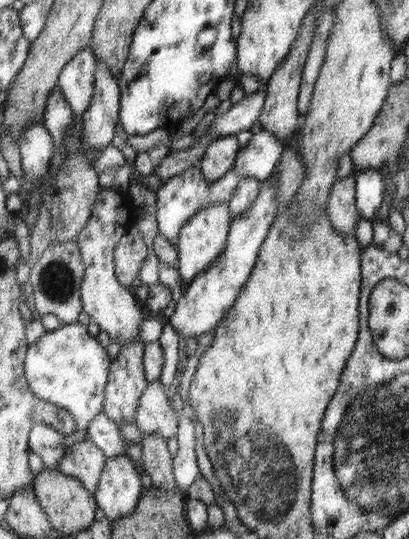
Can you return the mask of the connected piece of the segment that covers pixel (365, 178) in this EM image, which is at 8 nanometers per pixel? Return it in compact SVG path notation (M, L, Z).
M374 169L359 170L356 176L356 203L362 218L373 220L384 204L385 177Z

